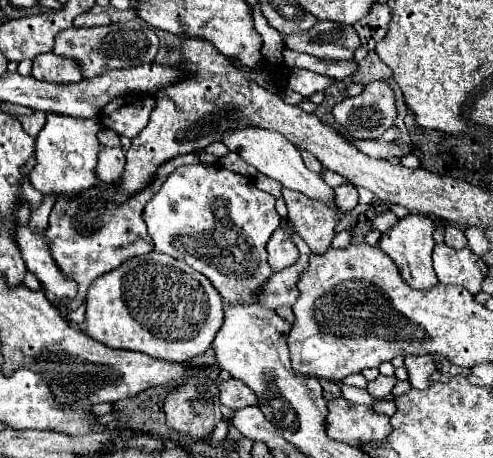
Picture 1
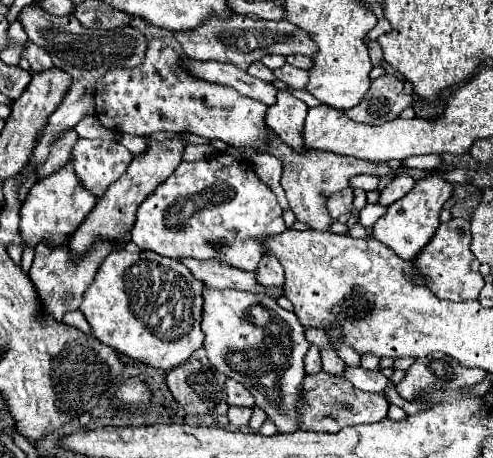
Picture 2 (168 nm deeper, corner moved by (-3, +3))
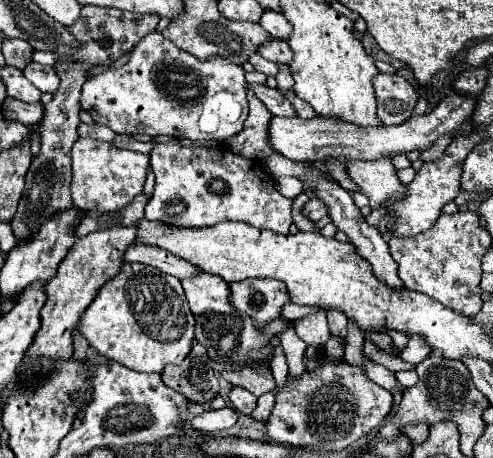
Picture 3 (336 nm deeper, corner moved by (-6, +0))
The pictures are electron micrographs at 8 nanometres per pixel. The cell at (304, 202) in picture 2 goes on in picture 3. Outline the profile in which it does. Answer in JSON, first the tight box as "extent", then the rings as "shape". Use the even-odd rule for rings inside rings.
{"extent":[226,90,272,160],"shape":[[[248,90],[248,104],[250,104],[250,112],[246,118],[244,128],[226,140],[226,144],[230,146],[232,152],[250,158],[250,160],[262,160],[272,152],[272,148],[268,146],[268,122],[272,118],[272,114],[266,110],[266,106],[254,96],[252,90]]]}

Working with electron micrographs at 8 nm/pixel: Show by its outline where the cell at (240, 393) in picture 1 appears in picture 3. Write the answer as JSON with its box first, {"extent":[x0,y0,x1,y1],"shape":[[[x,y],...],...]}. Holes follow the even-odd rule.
{"extent":[230,388,256,416],"shape":[[[232,388],[232,392],[230,392],[230,402],[232,402],[232,406],[240,412],[240,414],[246,414],[246,416],[250,416],[252,414],[252,410],[256,408],[256,396],[254,394],[250,394],[248,390],[244,390],[244,388]]]}

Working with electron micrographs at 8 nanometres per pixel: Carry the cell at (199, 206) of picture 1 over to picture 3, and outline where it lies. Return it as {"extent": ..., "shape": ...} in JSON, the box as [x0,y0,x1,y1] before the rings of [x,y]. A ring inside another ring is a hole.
{"extent":[146,140,292,234],"shape":[[[178,140],[156,144],[150,152],[150,166],[156,178],[154,192],[146,204],[146,218],[160,220],[174,226],[184,228],[200,228],[214,226],[216,222],[234,220],[246,222],[256,228],[272,230],[278,234],[288,234],[292,224],[292,200],[284,198],[276,186],[272,176],[262,168],[260,162],[248,162],[248,158],[240,158],[240,154],[232,154],[226,146],[220,148],[204,148],[204,146],[184,146]]]}

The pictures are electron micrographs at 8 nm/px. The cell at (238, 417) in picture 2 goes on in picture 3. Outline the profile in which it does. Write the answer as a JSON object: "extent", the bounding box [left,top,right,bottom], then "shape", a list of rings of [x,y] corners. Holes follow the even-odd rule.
{"extent":[190,406,238,436],"shape":[[[226,406],[222,410],[206,410],[204,414],[194,416],[190,420],[190,428],[194,428],[196,432],[200,432],[202,436],[210,436],[214,432],[232,428],[236,424],[236,420],[238,420],[236,410],[232,410],[230,406]]]}

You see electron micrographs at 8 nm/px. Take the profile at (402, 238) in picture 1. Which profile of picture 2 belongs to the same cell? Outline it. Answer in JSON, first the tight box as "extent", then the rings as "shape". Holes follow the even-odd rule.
{"extent":[371,175,453,263],"shape":[[[429,175],[429,177],[421,179],[419,183],[415,183],[415,187],[405,197],[401,197],[399,201],[395,201],[387,207],[387,213],[371,229],[373,239],[385,243],[401,259],[413,263],[417,259],[417,255],[425,249],[425,245],[431,241],[437,227],[441,225],[439,213],[441,213],[443,203],[449,199],[451,191],[453,191],[453,187],[449,183],[445,183],[441,179],[441,175]]]}

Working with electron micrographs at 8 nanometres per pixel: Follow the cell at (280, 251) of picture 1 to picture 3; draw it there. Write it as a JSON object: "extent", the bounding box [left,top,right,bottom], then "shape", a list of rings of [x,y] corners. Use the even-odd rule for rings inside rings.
{"extent":[230,278,288,330],"shape":[[[248,278],[242,282],[230,282],[230,304],[238,312],[250,316],[256,330],[262,330],[268,322],[278,318],[288,302],[288,290],[280,280]]]}

